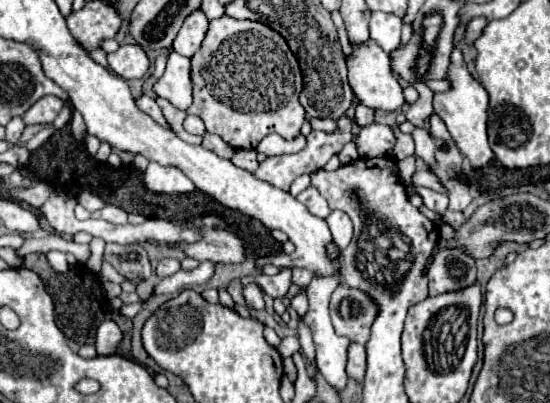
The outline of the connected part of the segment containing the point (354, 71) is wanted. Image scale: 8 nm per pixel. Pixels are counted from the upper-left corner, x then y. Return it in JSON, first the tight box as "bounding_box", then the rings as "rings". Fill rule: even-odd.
{"bounding_box":[346,41,406,111],"rings":[[[368,41],[362,47],[354,47],[354,57],[346,61],[348,63],[348,81],[354,91],[354,95],[368,107],[372,109],[382,109],[382,111],[398,111],[404,107],[406,99],[402,93],[402,87],[398,83],[398,77],[392,73],[390,67],[390,57],[384,53],[376,43]]]}

